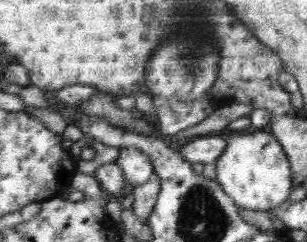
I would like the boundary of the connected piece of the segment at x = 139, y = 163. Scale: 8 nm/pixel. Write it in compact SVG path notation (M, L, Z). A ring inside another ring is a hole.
M134 146L118 148L116 164L122 168L130 188L146 183L154 175L154 166L150 158Z

